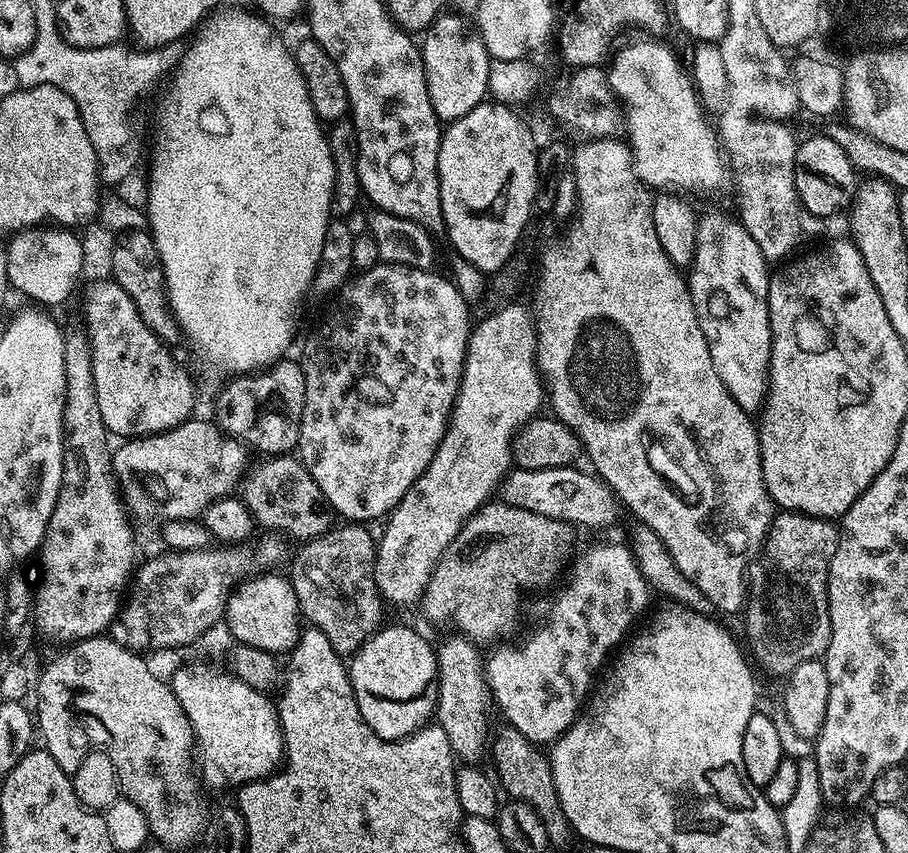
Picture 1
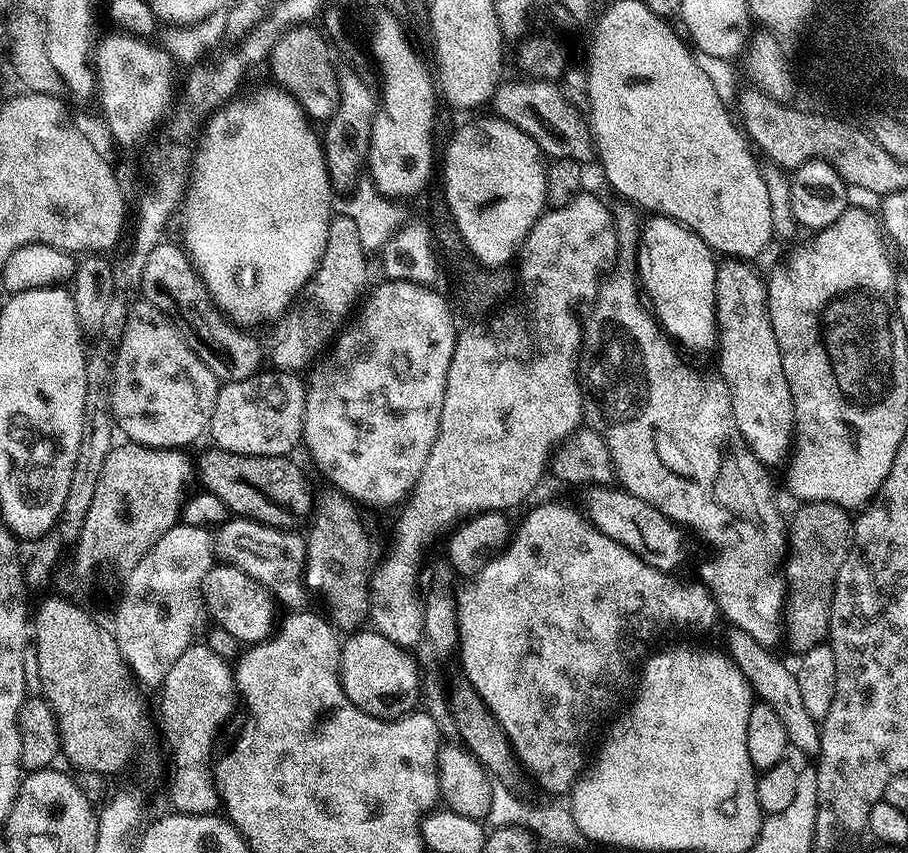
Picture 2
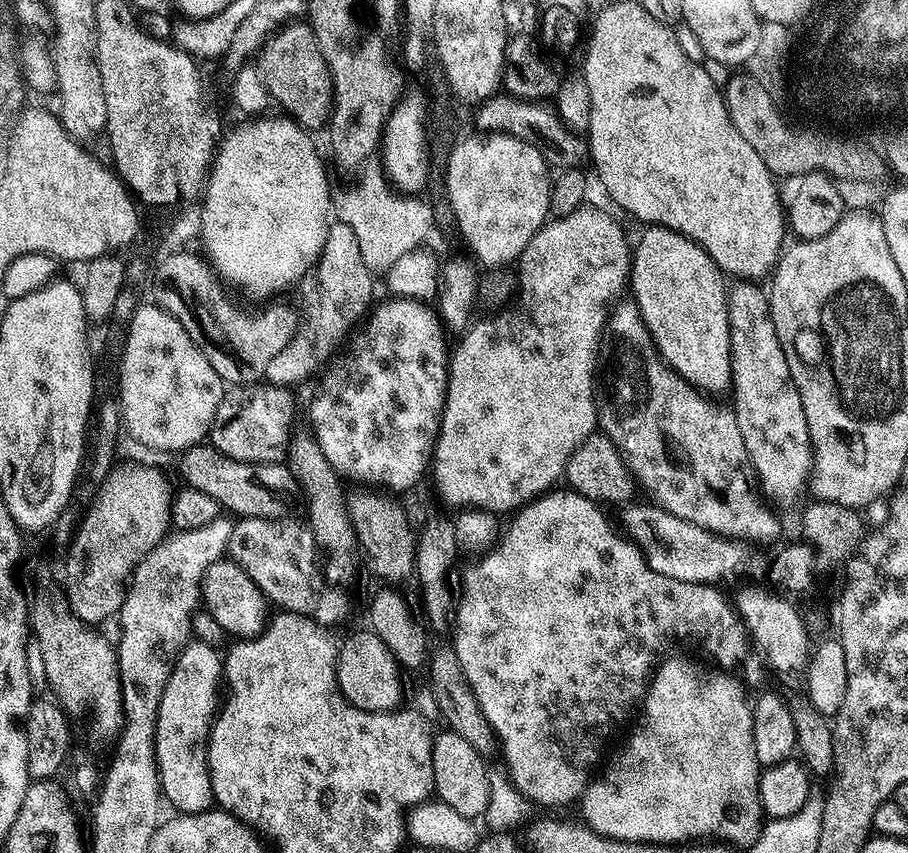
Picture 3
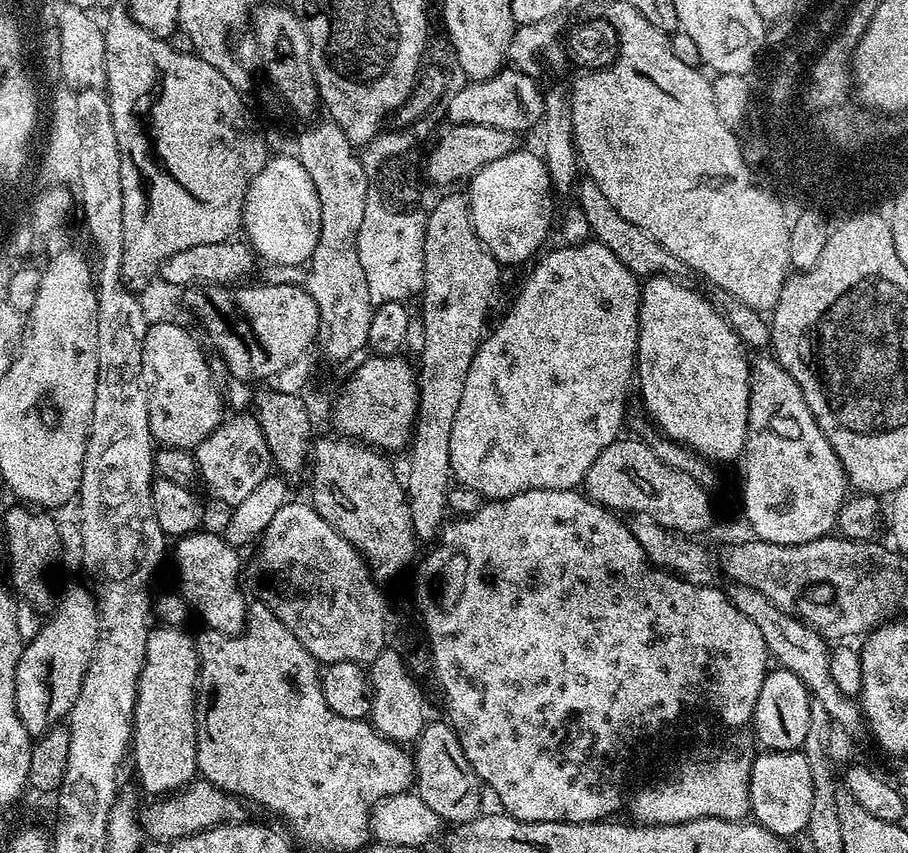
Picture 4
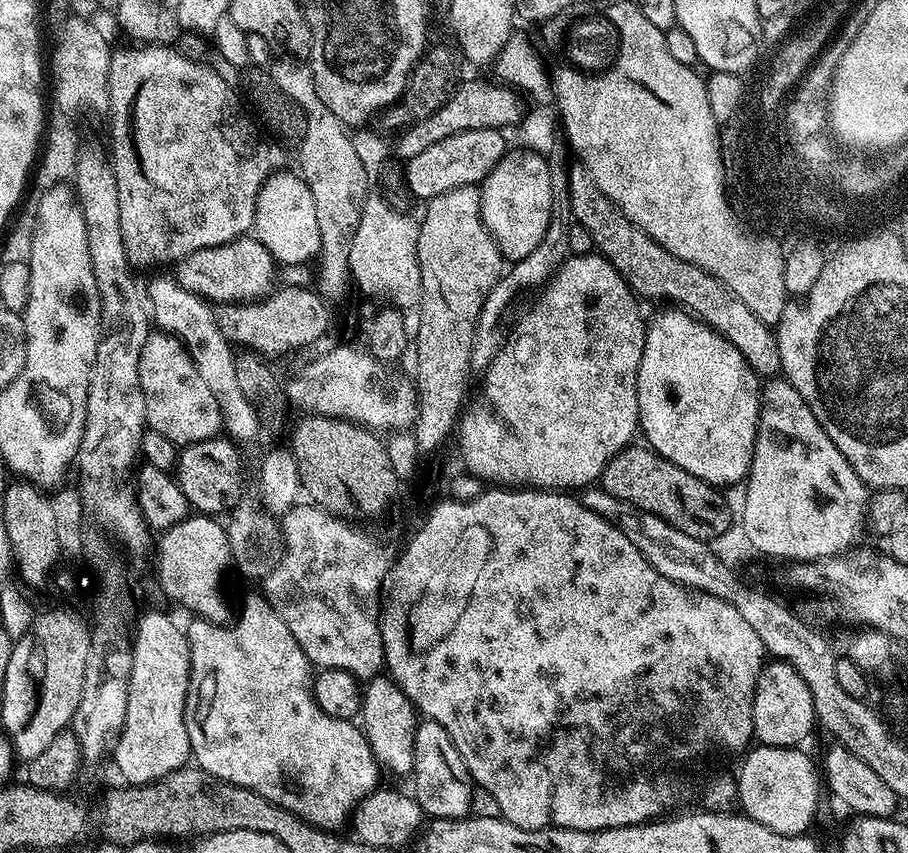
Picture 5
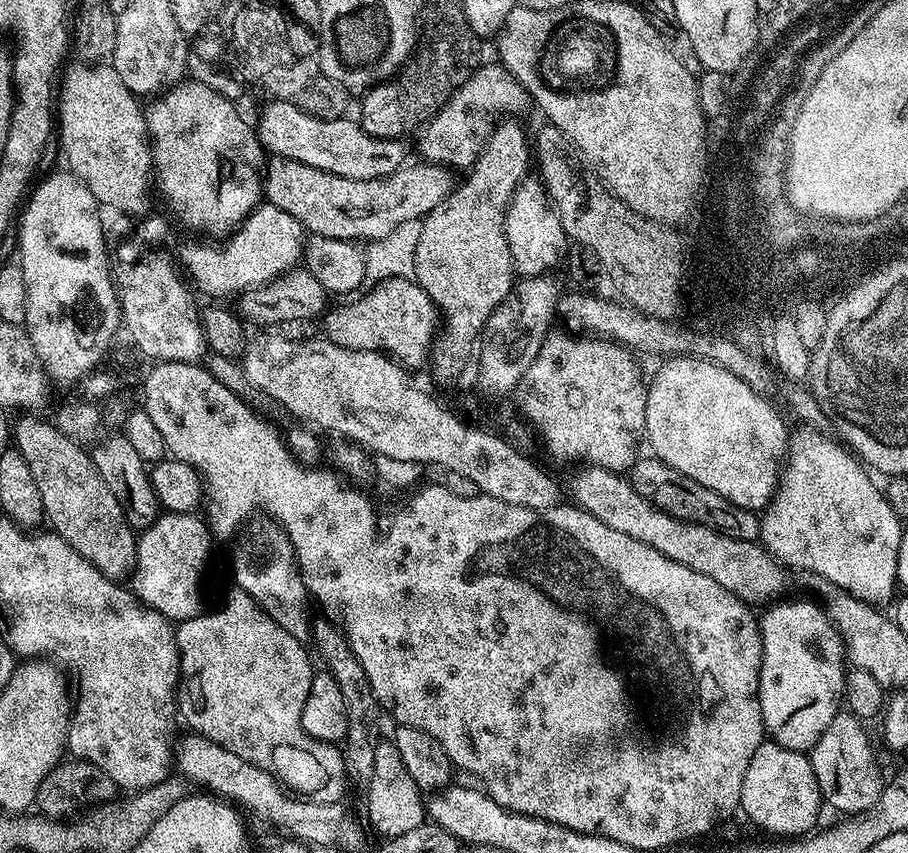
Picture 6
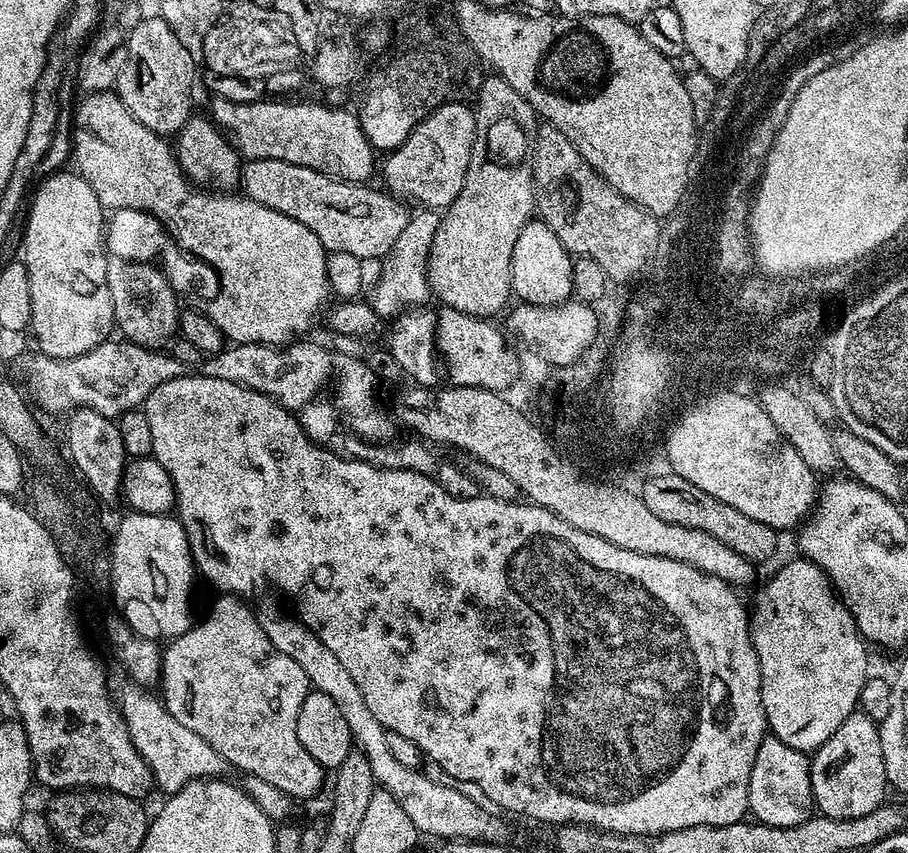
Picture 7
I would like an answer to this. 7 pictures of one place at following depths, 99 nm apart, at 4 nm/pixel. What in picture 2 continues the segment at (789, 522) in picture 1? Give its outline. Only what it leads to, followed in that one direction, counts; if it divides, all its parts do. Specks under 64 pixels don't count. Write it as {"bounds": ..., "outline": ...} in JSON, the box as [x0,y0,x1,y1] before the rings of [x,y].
{"bounds":[782,500,854,654],"outline":[[[825,500],[804,502],[799,507],[792,520],[790,516],[786,528],[786,563],[782,568],[786,581],[782,636],[796,654],[803,654],[828,639],[834,586],[838,574],[845,571],[849,563],[854,520],[849,509],[839,508]]]}

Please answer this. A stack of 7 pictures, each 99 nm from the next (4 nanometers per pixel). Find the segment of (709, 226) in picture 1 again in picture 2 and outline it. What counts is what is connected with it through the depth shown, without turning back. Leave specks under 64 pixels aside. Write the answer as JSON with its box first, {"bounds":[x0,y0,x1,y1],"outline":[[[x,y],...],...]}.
{"bounds":[716,258,794,466],"outline":[[[728,258],[716,269],[716,331],[718,353],[720,352],[718,376],[728,387],[730,406],[734,410],[734,422],[738,422],[738,430],[742,430],[748,448],[766,466],[780,463],[783,465],[794,442],[792,395],[782,370],[782,354],[778,350],[778,338],[774,338],[770,322],[765,277],[763,275],[760,277],[748,264],[751,263],[740,258]]]}

